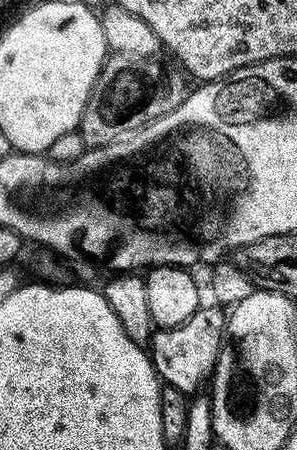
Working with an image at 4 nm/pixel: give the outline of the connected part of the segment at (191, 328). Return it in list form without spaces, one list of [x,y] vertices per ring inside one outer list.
[[[212,307],[198,308],[195,314],[191,314],[191,318],[187,318],[187,322],[179,326],[154,331],[151,341],[151,359],[153,369],[157,372],[157,379],[162,385],[186,394],[197,394],[202,391],[201,383],[204,380],[206,383],[212,377],[213,367],[217,364],[223,341],[226,339],[227,323],[226,313],[220,307]]]

